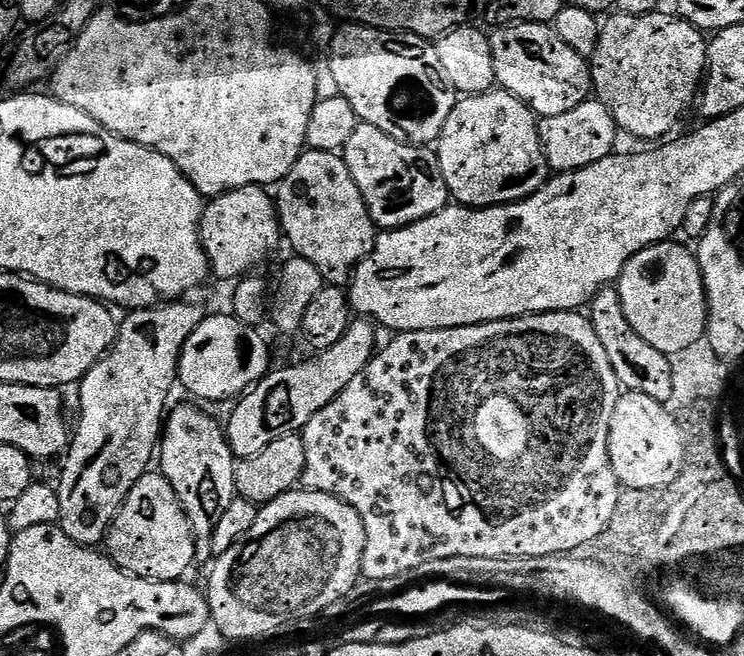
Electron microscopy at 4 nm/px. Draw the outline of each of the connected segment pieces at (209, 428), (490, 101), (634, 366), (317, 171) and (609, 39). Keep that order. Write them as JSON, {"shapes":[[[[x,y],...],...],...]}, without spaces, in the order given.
{"shapes":[[[[195,403],[184,404],[181,408],[173,407],[167,413],[158,445],[158,465],[159,471],[170,482],[174,494],[184,507],[184,513],[188,515],[188,520],[192,524],[192,535],[196,537],[196,554],[202,561],[213,559],[212,555],[212,535],[214,526],[218,526],[218,518],[222,518],[222,513],[226,511],[226,506],[230,506],[232,500],[237,499],[236,491],[236,465],[237,457],[232,454],[232,447],[228,444],[225,429],[208,412],[203,412]]],[[[503,90],[457,99],[434,151],[451,199],[466,208],[517,204],[533,196],[550,179],[536,113]]],[[[609,286],[598,290],[593,298],[586,315],[594,326],[594,334],[602,341],[602,347],[606,350],[606,358],[610,358],[610,366],[614,366],[614,374],[618,374],[618,382],[621,389],[646,394],[646,398],[654,398],[661,402],[672,400],[672,362],[669,356],[662,350],[654,350],[642,334],[630,326],[630,318],[622,310],[622,298],[620,289]]],[[[305,150],[294,162],[290,174],[280,181],[274,192],[277,209],[280,213],[283,235],[292,243],[292,252],[306,258],[318,268],[325,285],[344,286],[351,281],[356,267],[371,254],[376,245],[378,229],[368,213],[366,202],[346,166],[343,155],[335,152],[313,152]]],[[[667,11],[651,12],[645,16],[622,16],[612,14],[603,21],[600,29],[600,37],[598,38],[598,50],[594,50],[594,54],[590,58],[590,67],[592,70],[592,87],[595,95],[605,104],[610,111],[612,117],[616,120],[616,127],[621,133],[629,132],[632,136],[637,136],[640,140],[652,140],[648,142],[660,142],[669,135],[668,131],[683,118],[688,112],[688,107],[697,103],[698,97],[702,92],[704,77],[708,70],[708,40],[705,33],[699,28],[695,28],[689,20],[681,18],[679,15],[667,16]]]]}

